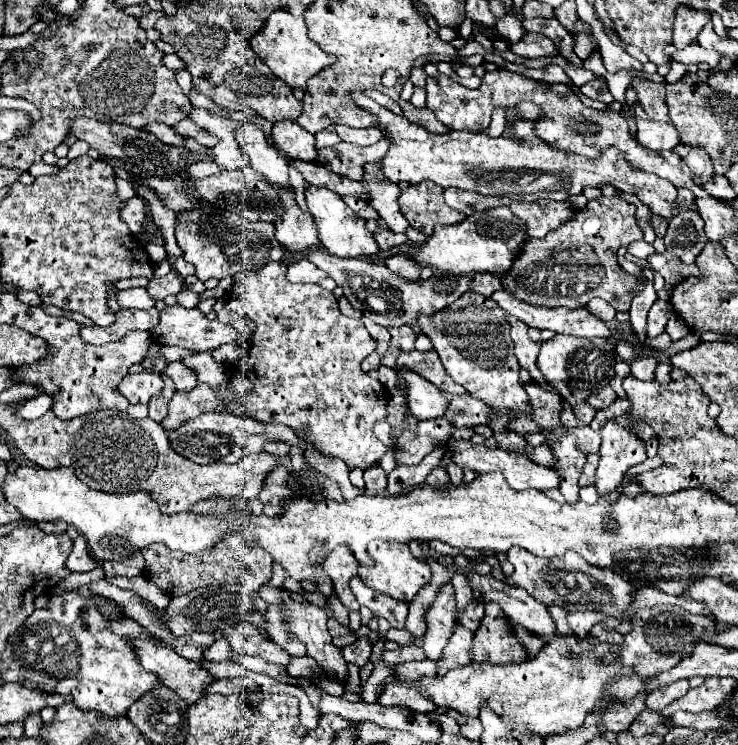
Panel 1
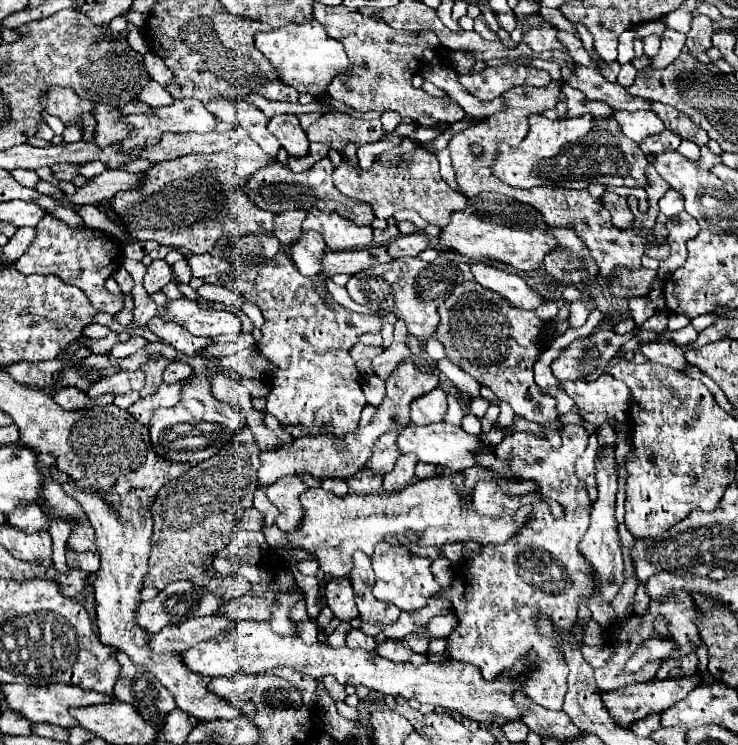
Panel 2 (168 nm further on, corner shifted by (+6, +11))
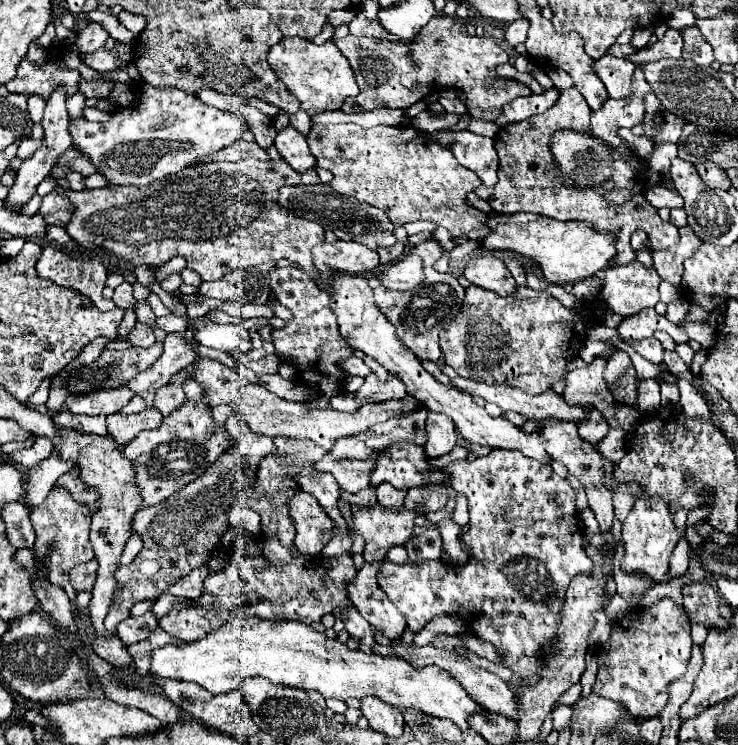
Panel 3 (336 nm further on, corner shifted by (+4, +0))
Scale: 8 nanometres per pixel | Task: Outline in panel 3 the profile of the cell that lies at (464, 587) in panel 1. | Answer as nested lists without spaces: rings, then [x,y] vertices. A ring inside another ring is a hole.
[[[457,494],[457,498],[455,498],[455,502],[457,502],[457,506],[455,506],[455,512],[453,512],[453,520],[457,522],[457,524],[467,524],[469,522],[469,508],[467,508],[467,500],[463,500],[463,494]]]

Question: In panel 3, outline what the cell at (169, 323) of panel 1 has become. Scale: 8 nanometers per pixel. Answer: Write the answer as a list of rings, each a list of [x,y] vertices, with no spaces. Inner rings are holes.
[[[203,322],[195,328],[195,340],[203,346],[217,348],[223,352],[233,352],[237,348],[241,348],[241,352],[251,350],[251,336],[243,324]]]

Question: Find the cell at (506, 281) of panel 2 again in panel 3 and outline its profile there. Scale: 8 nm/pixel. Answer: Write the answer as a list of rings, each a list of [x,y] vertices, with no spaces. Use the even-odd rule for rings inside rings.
[[[491,252],[473,256],[471,262],[465,266],[463,276],[471,284],[487,288],[487,290],[493,290],[499,296],[509,296],[509,294],[515,292],[515,280],[513,280],[511,272]]]

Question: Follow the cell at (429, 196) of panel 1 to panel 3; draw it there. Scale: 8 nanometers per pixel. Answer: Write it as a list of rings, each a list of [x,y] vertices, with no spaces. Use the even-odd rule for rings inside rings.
[[[315,124],[307,134],[309,148],[317,158],[317,166],[333,172],[331,188],[343,196],[353,196],[359,202],[367,202],[379,210],[383,210],[395,226],[403,226],[415,220],[429,220],[437,226],[445,226],[453,232],[455,238],[467,236],[469,240],[479,240],[479,236],[487,236],[491,232],[485,212],[467,204],[467,194],[481,186],[479,176],[473,170],[467,170],[457,162],[449,146],[441,146],[433,134],[421,132],[411,124],[401,126],[375,126],[361,128],[357,124]]]

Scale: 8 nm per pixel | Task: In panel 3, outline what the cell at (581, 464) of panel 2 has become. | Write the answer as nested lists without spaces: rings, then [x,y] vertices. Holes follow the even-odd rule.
[[[585,488],[587,498],[589,498],[589,508],[593,510],[601,532],[611,530],[613,526],[613,500],[607,490],[595,490],[595,488]]]

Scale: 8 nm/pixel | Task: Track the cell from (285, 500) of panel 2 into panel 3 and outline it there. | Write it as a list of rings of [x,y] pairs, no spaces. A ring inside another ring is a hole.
[[[297,492],[291,498],[291,518],[295,522],[295,546],[299,552],[317,556],[325,546],[327,540],[321,538],[321,532],[333,528],[331,518],[323,512],[321,504],[307,492]]]

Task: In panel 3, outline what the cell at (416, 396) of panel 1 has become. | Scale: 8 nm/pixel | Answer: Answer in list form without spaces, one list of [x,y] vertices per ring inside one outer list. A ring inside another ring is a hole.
[[[429,412],[427,436],[429,436],[429,440],[425,444],[425,452],[429,458],[439,458],[443,454],[449,454],[453,450],[453,446],[457,444],[457,428],[443,414]]]

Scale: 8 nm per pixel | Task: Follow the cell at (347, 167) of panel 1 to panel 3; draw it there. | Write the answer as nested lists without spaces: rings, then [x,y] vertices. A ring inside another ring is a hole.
[[[241,140],[241,162],[211,162],[211,164],[195,164],[181,170],[175,176],[167,176],[149,186],[105,186],[95,190],[73,192],[61,186],[55,186],[57,194],[65,194],[73,204],[71,220],[65,224],[67,234],[91,254],[103,250],[107,256],[115,256],[133,268],[149,264],[151,268],[159,268],[169,262],[173,256],[183,256],[187,260],[187,268],[195,270],[201,280],[219,280],[227,272],[233,272],[241,266],[257,266],[263,262],[277,262],[287,258],[297,264],[307,276],[319,280],[311,260],[311,246],[325,242],[325,228],[317,222],[299,218],[289,212],[279,212],[277,190],[281,186],[301,186],[301,184],[319,184],[319,176],[315,170],[307,170],[305,174],[297,174],[285,160],[272,160],[267,151],[255,141]]]

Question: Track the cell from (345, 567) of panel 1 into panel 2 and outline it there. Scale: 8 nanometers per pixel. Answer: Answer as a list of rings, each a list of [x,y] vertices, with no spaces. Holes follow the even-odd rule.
[[[347,577],[329,581],[325,585],[325,597],[327,597],[329,609],[341,621],[351,621],[353,617],[359,615],[357,605],[355,605],[355,597],[353,597],[353,589],[351,589],[351,581]]]

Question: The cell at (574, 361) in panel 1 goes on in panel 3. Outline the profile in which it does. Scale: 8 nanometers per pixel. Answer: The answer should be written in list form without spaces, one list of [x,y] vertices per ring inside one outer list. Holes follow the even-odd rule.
[[[595,358],[587,368],[579,368],[567,374],[567,386],[565,386],[565,402],[569,406],[593,406],[601,412],[605,412],[605,402],[613,402],[613,394],[607,390],[603,372],[605,372],[607,360]]]

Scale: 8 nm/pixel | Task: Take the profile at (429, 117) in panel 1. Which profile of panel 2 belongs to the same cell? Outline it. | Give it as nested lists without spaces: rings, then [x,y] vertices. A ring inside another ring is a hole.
[[[313,3],[313,19],[317,19],[321,25],[325,25],[327,35],[341,41],[345,47],[345,53],[349,57],[349,69],[335,77],[329,83],[327,93],[331,97],[347,101],[351,91],[363,93],[363,101],[367,107],[361,113],[367,111],[397,111],[403,119],[413,119],[417,125],[437,125],[437,123],[455,123],[463,119],[461,107],[453,103],[449,97],[436,98],[427,95],[423,89],[415,89],[411,85],[413,73],[423,69],[423,51],[425,49],[437,49],[437,55],[441,59],[453,59],[459,73],[471,73],[473,57],[463,51],[449,51],[439,45],[439,39],[433,35],[433,31],[403,31],[389,27],[381,17],[363,15],[359,11],[351,11],[345,5],[329,7],[323,3]]]

